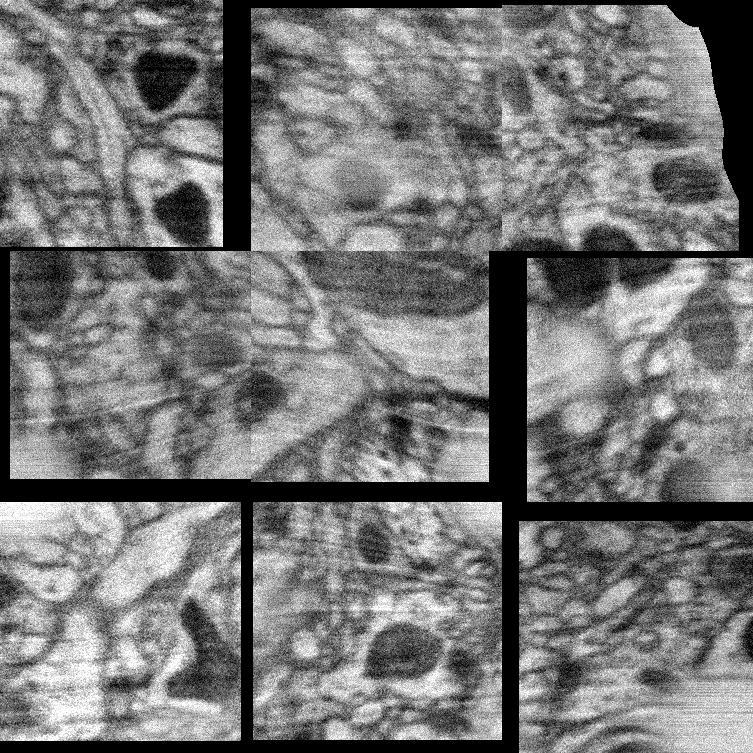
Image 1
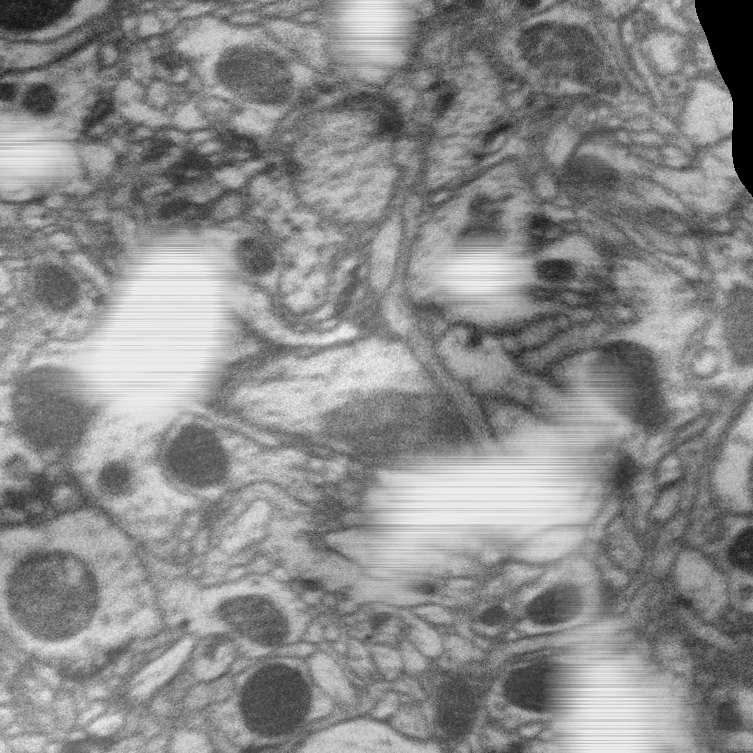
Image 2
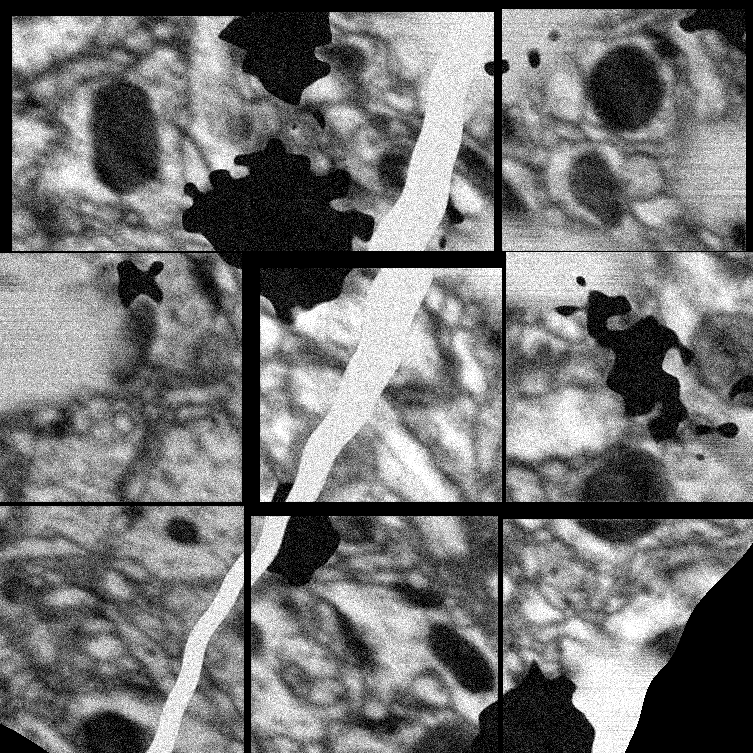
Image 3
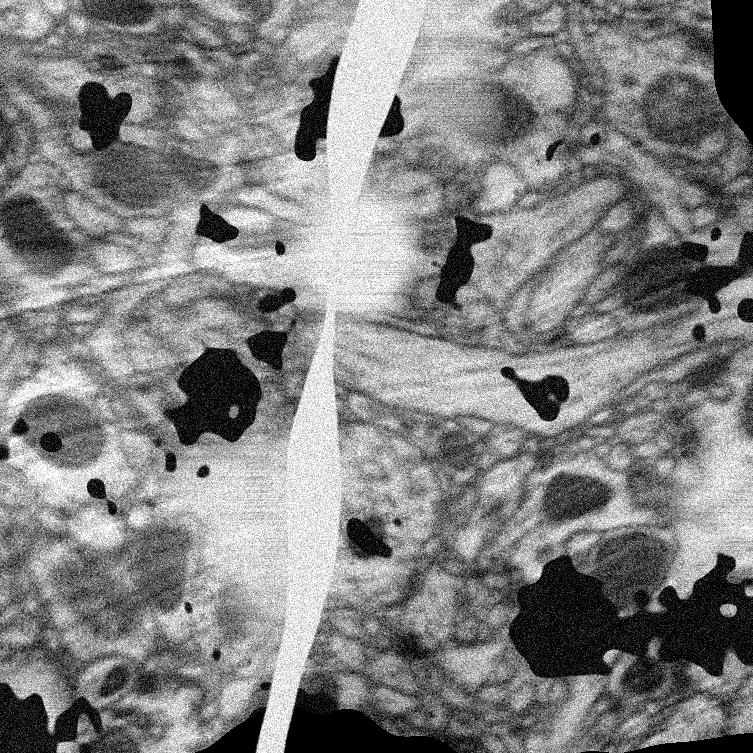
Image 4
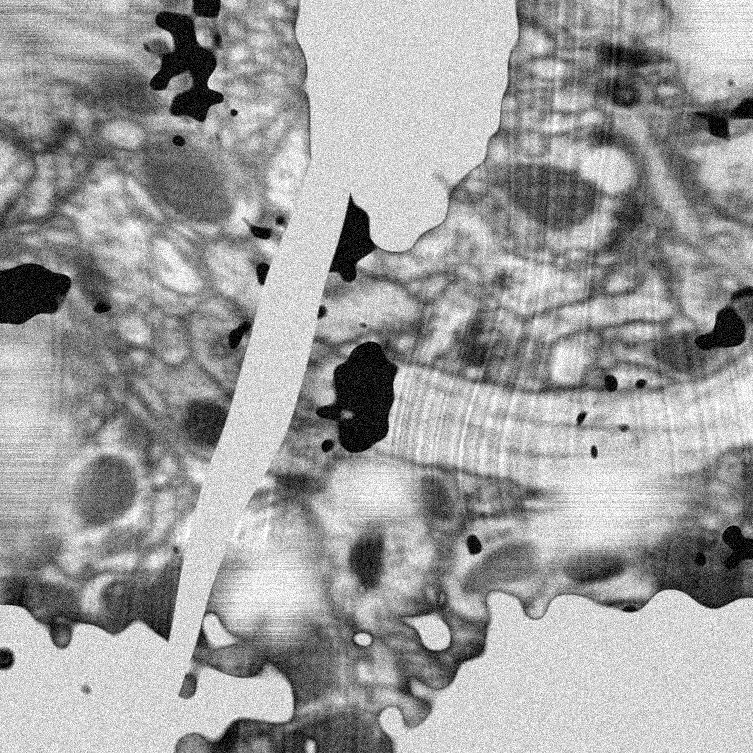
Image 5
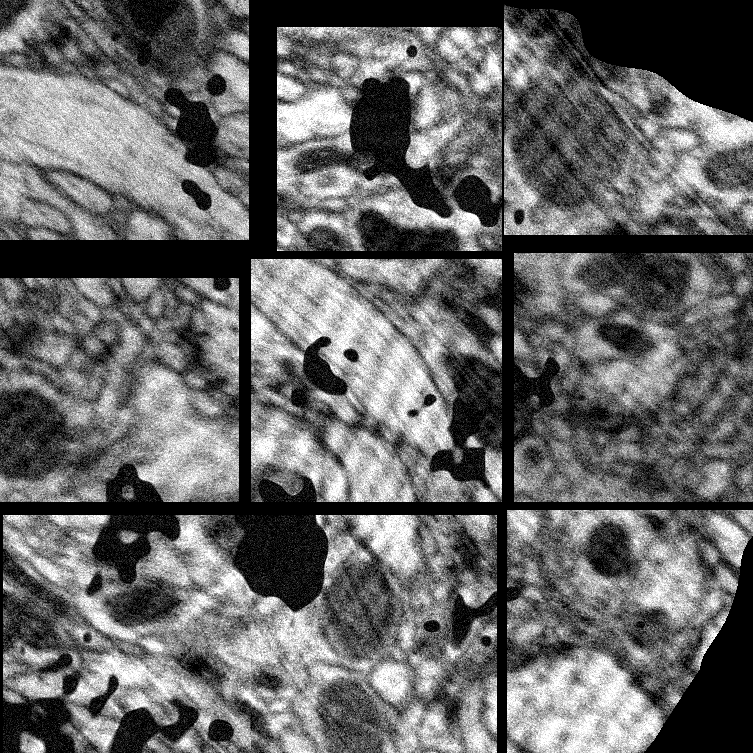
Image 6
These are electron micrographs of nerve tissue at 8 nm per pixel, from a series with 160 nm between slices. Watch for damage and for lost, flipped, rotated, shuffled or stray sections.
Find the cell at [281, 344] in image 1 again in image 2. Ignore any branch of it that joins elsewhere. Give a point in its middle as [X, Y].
[506, 310]

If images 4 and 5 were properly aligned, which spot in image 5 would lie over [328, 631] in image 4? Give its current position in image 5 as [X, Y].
[354, 671]

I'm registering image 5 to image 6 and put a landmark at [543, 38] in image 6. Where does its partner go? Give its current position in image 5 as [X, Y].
[371, 733]

